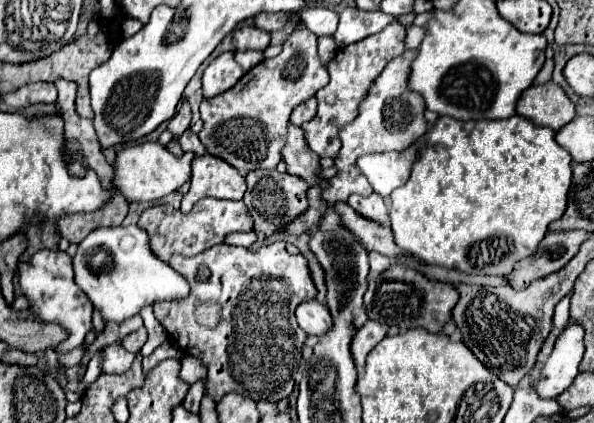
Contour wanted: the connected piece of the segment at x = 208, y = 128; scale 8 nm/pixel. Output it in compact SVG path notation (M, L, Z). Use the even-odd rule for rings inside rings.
M300 23L286 39L278 57L264 59L232 89L202 101L200 115L204 119L204 129L198 137L210 155L222 157L242 175L254 169L276 169L282 161L290 113L296 105L314 97L316 91L330 81L326 67L318 59L316 41L318 37L310 33L304 23Z

